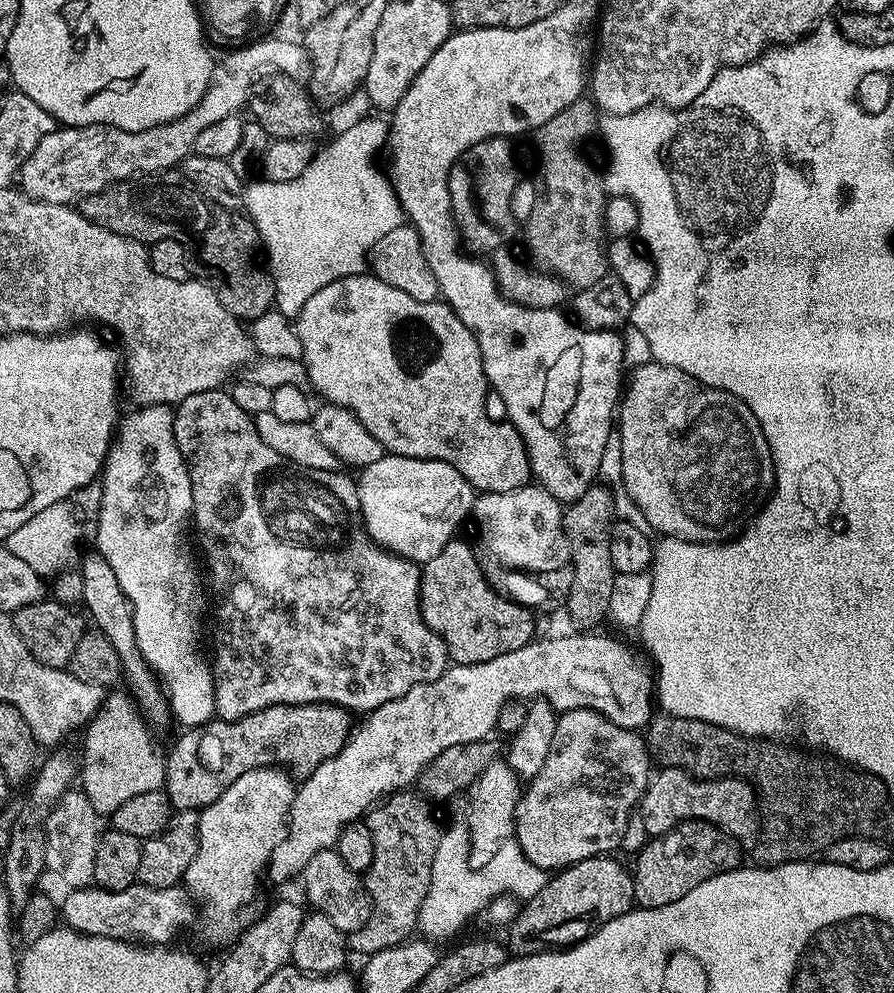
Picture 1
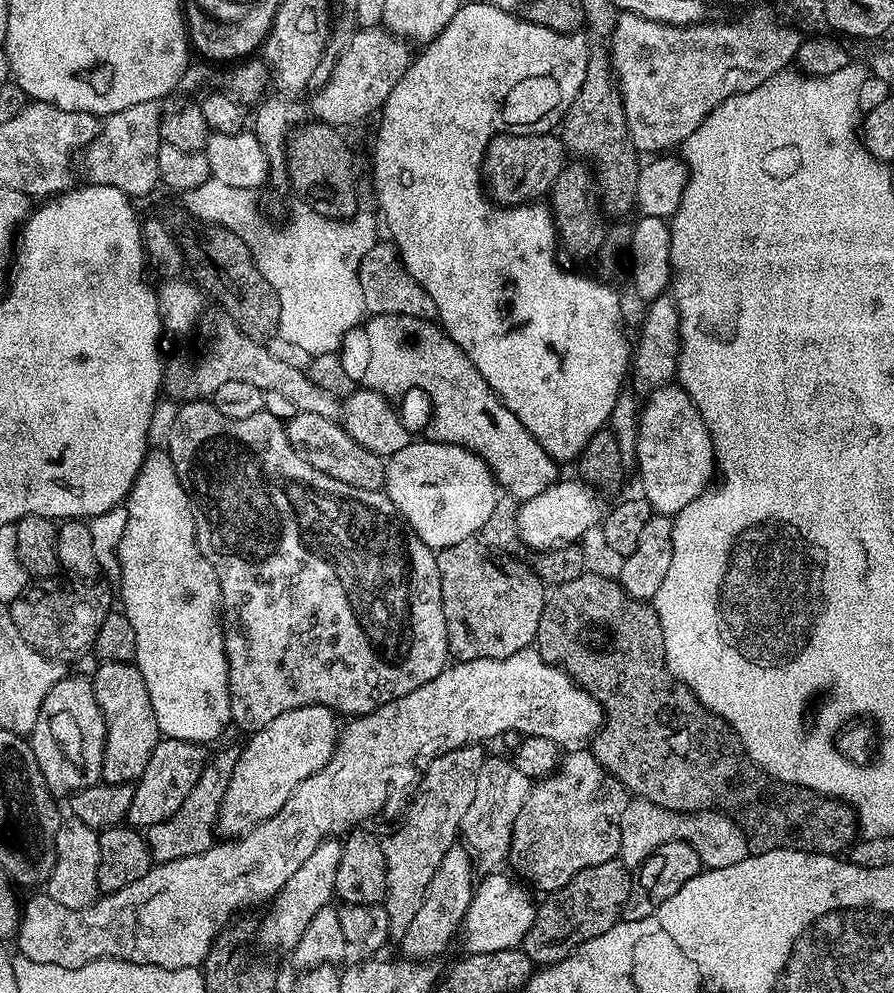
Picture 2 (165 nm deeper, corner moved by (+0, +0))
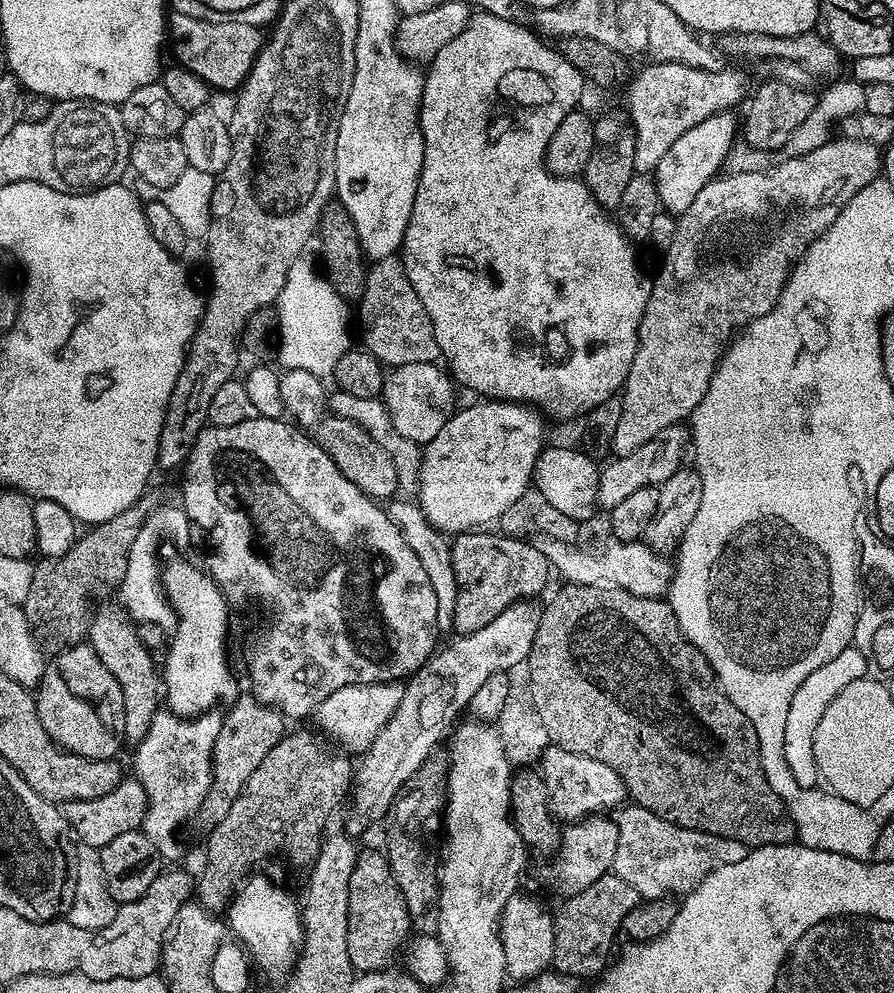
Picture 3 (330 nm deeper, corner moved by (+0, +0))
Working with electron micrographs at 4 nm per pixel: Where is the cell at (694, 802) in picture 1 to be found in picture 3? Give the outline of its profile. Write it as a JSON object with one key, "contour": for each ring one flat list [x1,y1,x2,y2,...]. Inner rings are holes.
{"contour":[[629,803,621,807,615,817,615,822,618,826,618,850,614,853,612,872,618,878,622,878,626,886,634,886,636,893,648,902,663,900,671,896,677,896,676,898,687,896,714,870,722,866,730,866,734,862,742,862,746,851,742,842,734,842,730,838,722,838,671,824,658,818,650,810,641,808,638,804]]}

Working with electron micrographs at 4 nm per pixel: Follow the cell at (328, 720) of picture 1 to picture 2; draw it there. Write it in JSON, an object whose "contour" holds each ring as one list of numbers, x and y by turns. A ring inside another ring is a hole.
{"contour":[[162,738,158,741,154,754,150,754,150,762,146,762,146,770,135,781,134,802,130,802,127,823,137,830,147,830,158,822,166,822,186,802,186,794,194,790,194,782,198,782,206,763,204,752,201,745,185,740]]}

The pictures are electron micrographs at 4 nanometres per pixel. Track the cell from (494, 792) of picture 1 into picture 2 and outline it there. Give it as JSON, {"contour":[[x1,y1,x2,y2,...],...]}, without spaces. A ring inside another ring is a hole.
{"contour":[[453,846,446,850,446,858,438,862,438,870,434,870,434,878,430,878,430,886,426,890,426,898,422,906,418,906,418,914,414,914,410,926,404,935,399,937,398,944,405,957,410,961,431,961,452,940,456,931,461,931,464,915,470,906,474,891,472,880,473,857,467,847]]}

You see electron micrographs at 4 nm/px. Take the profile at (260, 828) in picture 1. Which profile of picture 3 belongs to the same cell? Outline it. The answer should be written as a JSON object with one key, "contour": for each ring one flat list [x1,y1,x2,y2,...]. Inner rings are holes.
{"contour":[[393,682,390,684,351,684,342,686,342,690,334,690,326,702,317,706,314,713,315,727,329,741,337,740,339,747,345,753,362,754,378,738,382,726,390,722,394,710,398,710,398,702,402,702,404,684]]}

